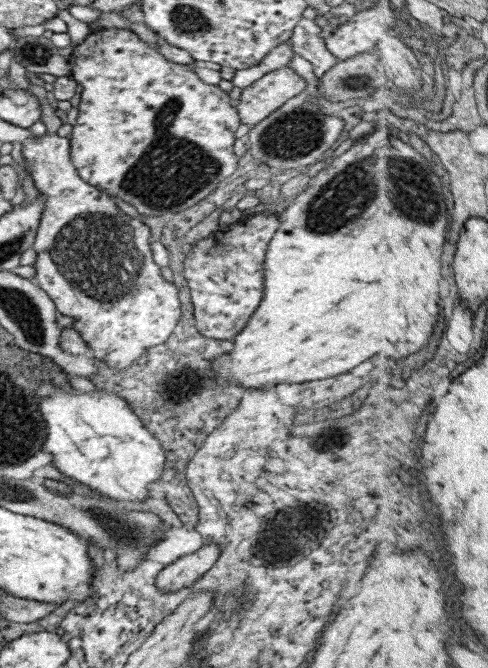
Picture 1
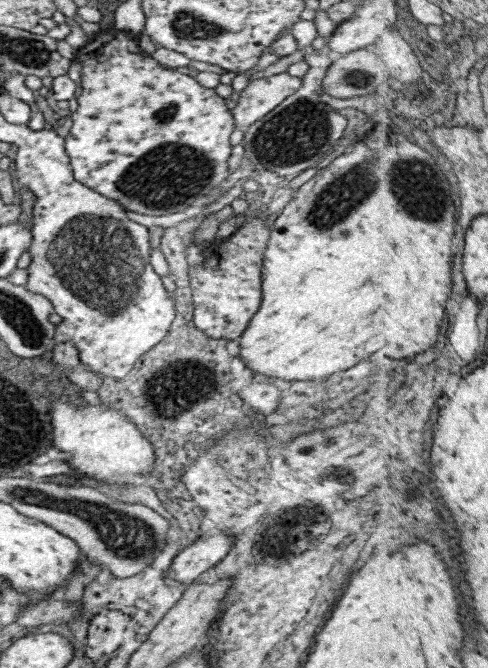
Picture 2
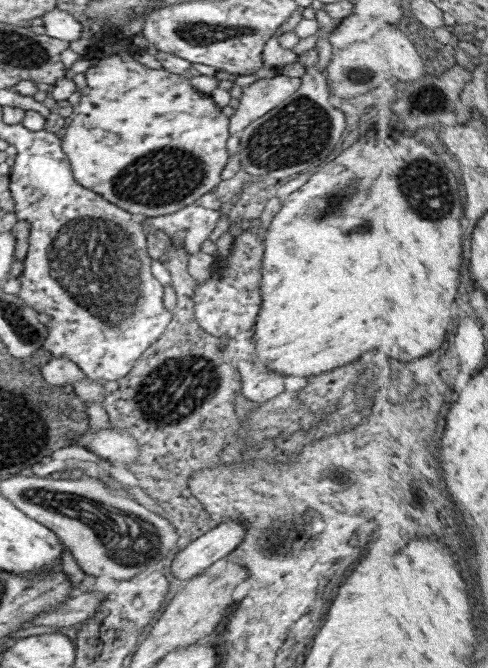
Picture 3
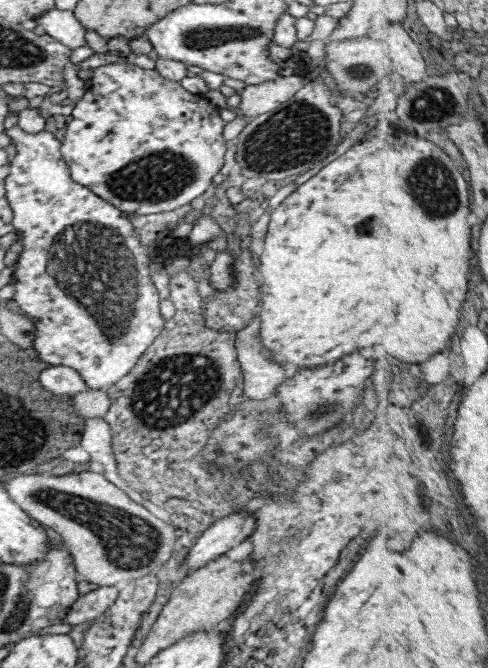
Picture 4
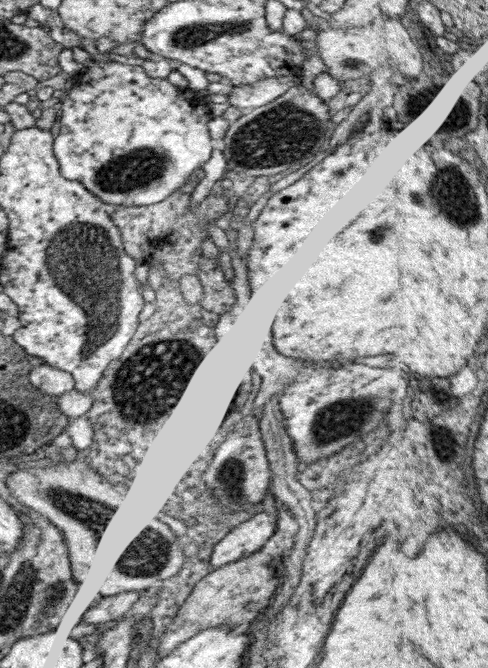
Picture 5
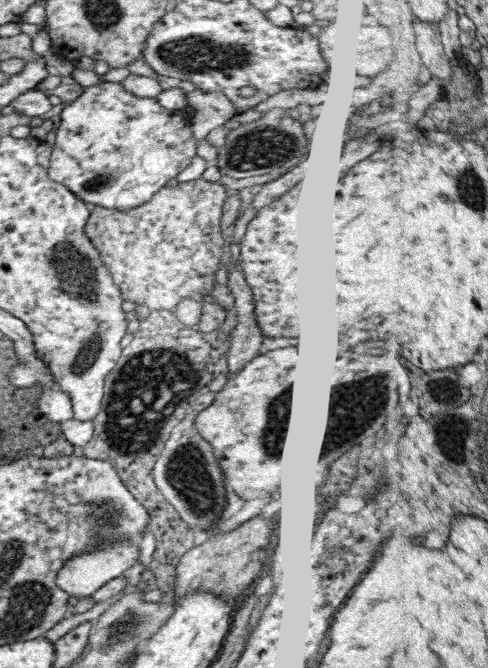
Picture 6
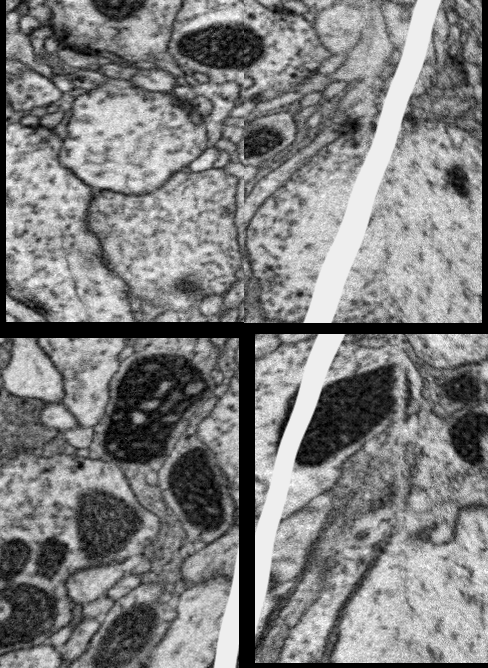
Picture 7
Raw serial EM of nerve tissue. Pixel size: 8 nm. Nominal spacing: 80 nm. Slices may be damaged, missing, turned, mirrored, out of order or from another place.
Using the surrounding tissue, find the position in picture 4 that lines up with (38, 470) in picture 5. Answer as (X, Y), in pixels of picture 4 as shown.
(50, 479)

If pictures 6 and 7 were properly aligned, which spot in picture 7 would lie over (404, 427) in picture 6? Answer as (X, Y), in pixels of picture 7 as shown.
(412, 423)

